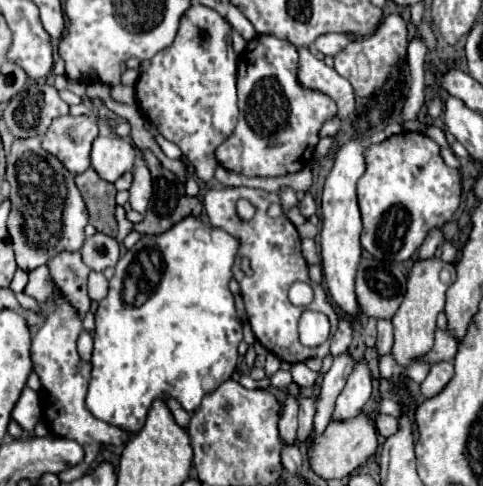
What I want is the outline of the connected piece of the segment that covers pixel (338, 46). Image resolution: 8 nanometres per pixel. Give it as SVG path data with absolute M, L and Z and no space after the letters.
M322 34L316 42L314 48L318 52L322 52L324 56L336 56L338 52L342 52L348 46L348 36L346 34Z

